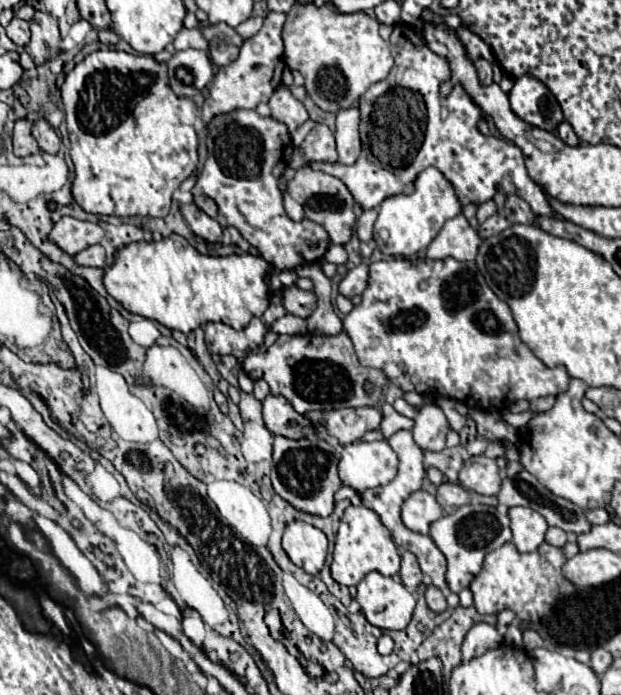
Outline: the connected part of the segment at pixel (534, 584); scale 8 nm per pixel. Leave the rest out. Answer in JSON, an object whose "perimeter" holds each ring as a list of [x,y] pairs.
{"perimeter":[[[505,542],[501,548],[487,554],[483,570],[479,572],[479,576],[475,576],[475,580],[469,586],[475,596],[475,608],[479,610],[479,614],[497,614],[499,610],[509,608],[517,614],[519,620],[525,622],[537,622],[543,616],[549,616],[561,598],[575,594],[577,590],[561,574],[565,562],[567,562],[565,550],[555,548],[547,542],[543,542],[539,550],[527,554],[517,552],[513,542]]]}

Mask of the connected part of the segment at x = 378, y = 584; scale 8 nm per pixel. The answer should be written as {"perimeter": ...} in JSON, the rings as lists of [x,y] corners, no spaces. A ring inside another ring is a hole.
{"perimeter":[[[369,572],[357,586],[355,600],[361,604],[361,612],[365,618],[383,630],[403,630],[411,622],[411,614],[415,608],[415,596],[397,580],[387,578],[379,572]]]}

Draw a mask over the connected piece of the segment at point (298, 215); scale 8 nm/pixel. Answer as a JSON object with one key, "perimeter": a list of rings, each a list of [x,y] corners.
{"perimeter":[[[283,191],[284,207],[287,215],[294,221],[299,222],[305,218],[303,206],[292,199],[286,191]]]}

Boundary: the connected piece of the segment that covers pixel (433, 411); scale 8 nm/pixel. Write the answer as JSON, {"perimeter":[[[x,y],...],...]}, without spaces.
{"perimeter":[[[425,404],[413,418],[413,438],[423,450],[439,452],[445,448],[445,436],[449,432],[449,422],[443,410],[435,404]]]}

